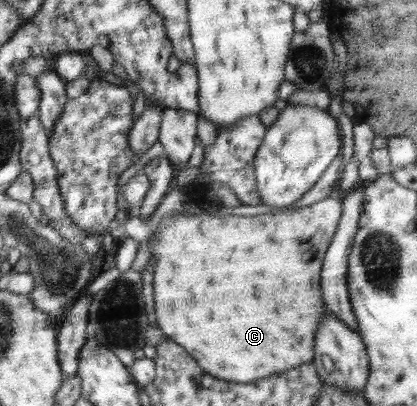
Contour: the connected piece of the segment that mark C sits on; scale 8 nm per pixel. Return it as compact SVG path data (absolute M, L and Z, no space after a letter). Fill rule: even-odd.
M190 183L180 188L182 194L181 202L190 203L193 207L191 209L192 213L187 213L187 215L180 213L164 215L157 224L155 239L151 238L150 258L151 260L155 260L152 277L154 309L157 324L164 334L165 339L180 344L189 353L189 356L192 356L197 361L197 364L201 365L211 376L238 383L256 381L257 379L289 371L303 363L309 363L315 356L315 335L317 335L317 327L321 323L321 311L325 308L322 302L320 274L325 253L331 244L333 235L335 235L336 226L342 215L341 197L332 195L307 207L295 211L282 211L277 214L266 213L249 217L241 215L221 215L220 212L211 214L209 211L203 211L199 206L196 206L197 202L196 198L193 198L193 191L189 191L195 189L195 185L194 183ZM273 236L275 236L275 240L277 240L279 246L283 244L283 246L293 246L293 248L273 248L271 246L273 244Z

